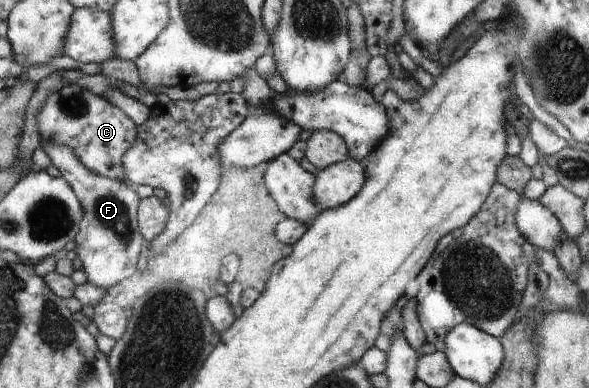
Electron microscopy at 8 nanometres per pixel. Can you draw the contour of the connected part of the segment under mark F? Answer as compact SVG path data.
M47 140L42 142L42 146L52 165L73 188L81 205L83 218L79 222L79 232L74 238L74 251L82 262L81 270L86 276L87 283L107 291L109 286L119 284L137 268L137 256L143 248L143 238L139 234L138 224L139 198L127 183L99 176L85 168L75 156L75 152L65 144L55 144Z

